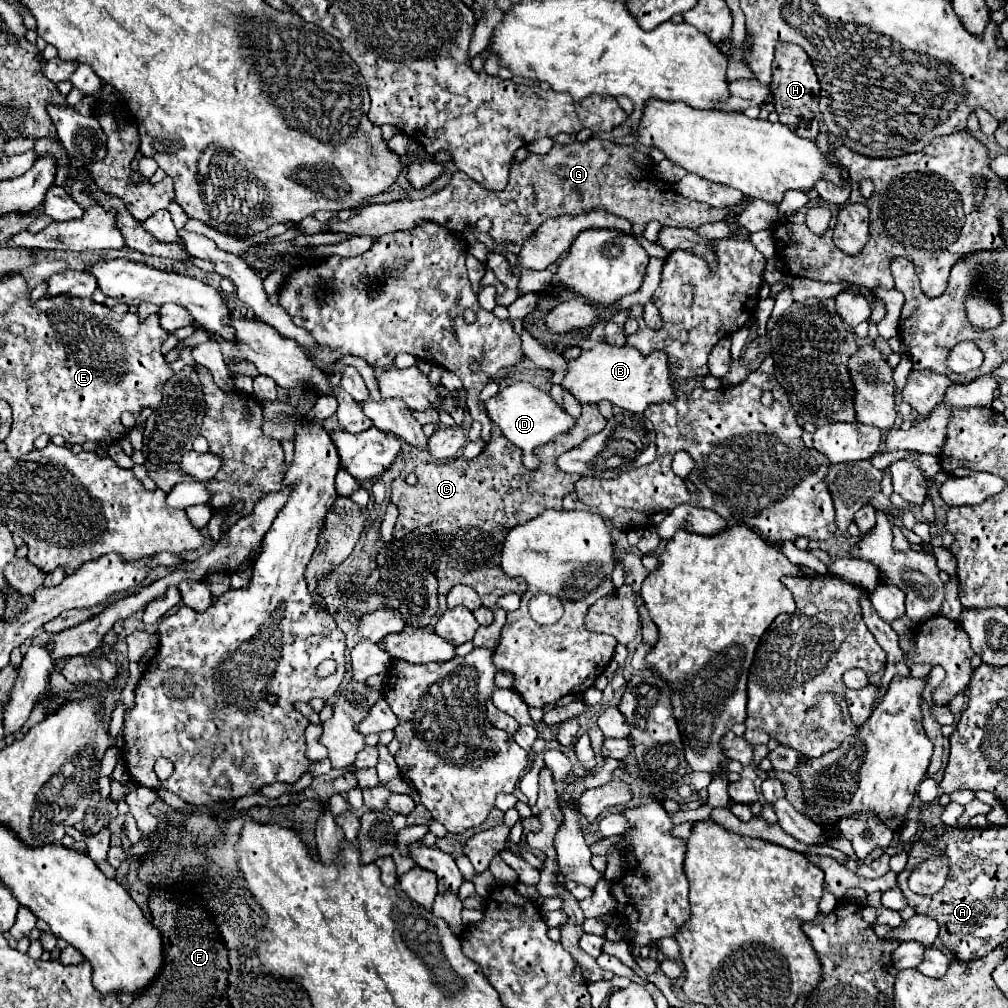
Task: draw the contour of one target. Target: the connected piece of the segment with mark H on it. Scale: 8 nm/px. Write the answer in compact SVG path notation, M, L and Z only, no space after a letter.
M788 42L776 44L776 56L772 62L772 78L774 82L770 86L770 92L772 92L780 122L786 124L800 138L814 140L820 128L820 110L818 110L820 84L808 54L798 44L788 44Z

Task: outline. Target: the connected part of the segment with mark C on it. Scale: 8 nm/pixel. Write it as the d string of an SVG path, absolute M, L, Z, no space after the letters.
M584 406L582 416L576 420L576 426L570 432L534 450L542 462L538 470L526 470L522 464L520 448L508 444L508 440L500 436L500 428L492 426L490 442L476 458L456 458L446 464L420 464L414 470L418 476L416 486L408 486L404 478L396 478L392 482L390 500L400 510L398 522L394 526L394 538L404 538L414 530L426 530L428 534L436 536L442 548L440 566L436 570L438 592L448 594L456 584L466 584L476 588L482 606L492 610L494 620L489 626L478 628L472 640L475 647L495 650L506 622L506 612L496 608L496 600L510 592L518 596L526 592L526 582L522 578L510 578L498 566L504 536L516 524L524 524L548 508L560 510L562 494L570 494L582 476L562 472L556 466L558 456L584 442L584 438L604 430L604 426L606 418L600 414L598 406Z

